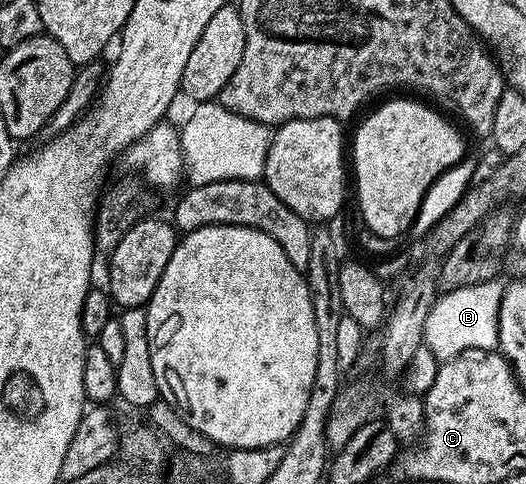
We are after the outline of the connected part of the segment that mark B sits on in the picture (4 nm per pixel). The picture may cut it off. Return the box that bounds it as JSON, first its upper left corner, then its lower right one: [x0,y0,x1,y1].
[424,280,504,363]

